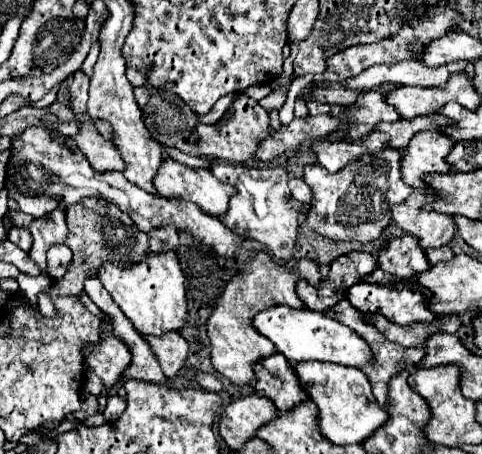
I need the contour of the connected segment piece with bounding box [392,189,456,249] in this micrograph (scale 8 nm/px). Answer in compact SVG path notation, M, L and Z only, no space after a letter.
M414 189L404 203L392 207L392 221L406 233L414 235L422 249L444 247L456 233L452 215L422 209L424 203L432 201L434 199L430 195L424 195L424 191Z

